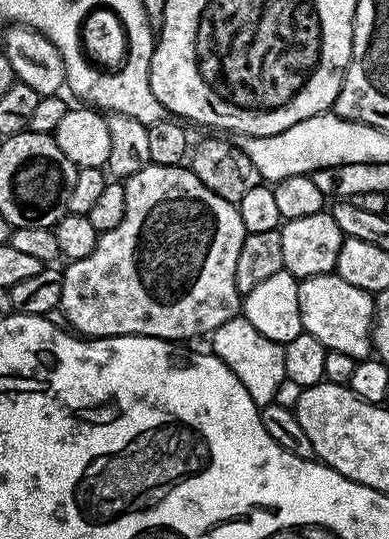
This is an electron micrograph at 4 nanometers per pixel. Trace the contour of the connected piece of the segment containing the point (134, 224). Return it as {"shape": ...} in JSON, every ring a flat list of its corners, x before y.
{"shape":[[150,163,144,166,144,170,136,170,136,174,132,174,124,183,126,185,124,190,126,213,124,218,120,218,120,226,101,233,98,237,98,247,92,250,92,254,88,254,88,258,71,260,65,265,62,274,64,294,60,305,65,323,83,338,155,336,161,340,190,342,193,336,202,336,205,332,206,335,213,334,220,326,224,326,224,322,228,322,240,312,240,293,236,286,236,258,240,258,240,246,244,242,247,230,242,225,237,207,229,204,224,198,220,198,220,194,212,194,212,190,208,190,208,186,204,186,204,182,200,182,200,178,196,178,196,174,190,171,189,167,177,164,160,166]]}

